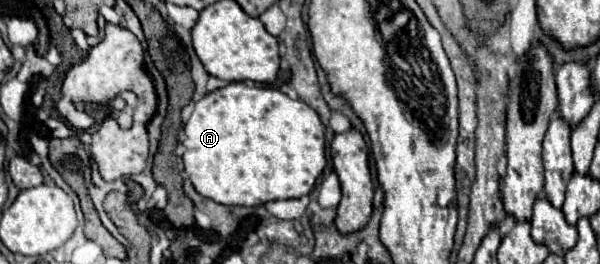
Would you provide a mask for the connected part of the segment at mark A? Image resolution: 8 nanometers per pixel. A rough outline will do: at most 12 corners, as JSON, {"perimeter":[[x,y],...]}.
{"perimeter":[[240,81],[186,123],[202,197],[308,195],[326,165],[318,113]]}

